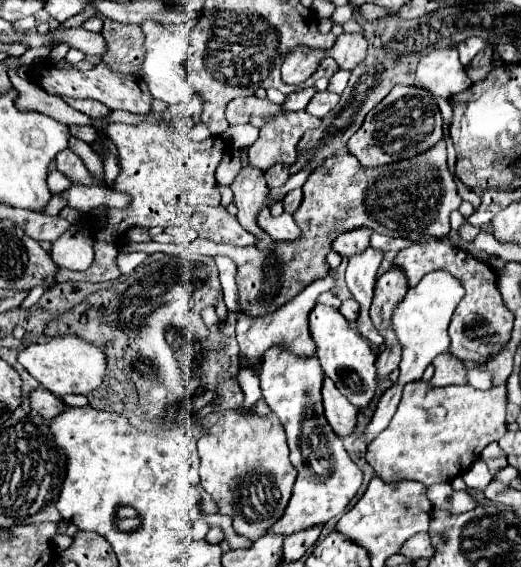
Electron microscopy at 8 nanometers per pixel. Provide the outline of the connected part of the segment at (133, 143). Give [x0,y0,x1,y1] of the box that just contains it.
[57,122,227,282]

